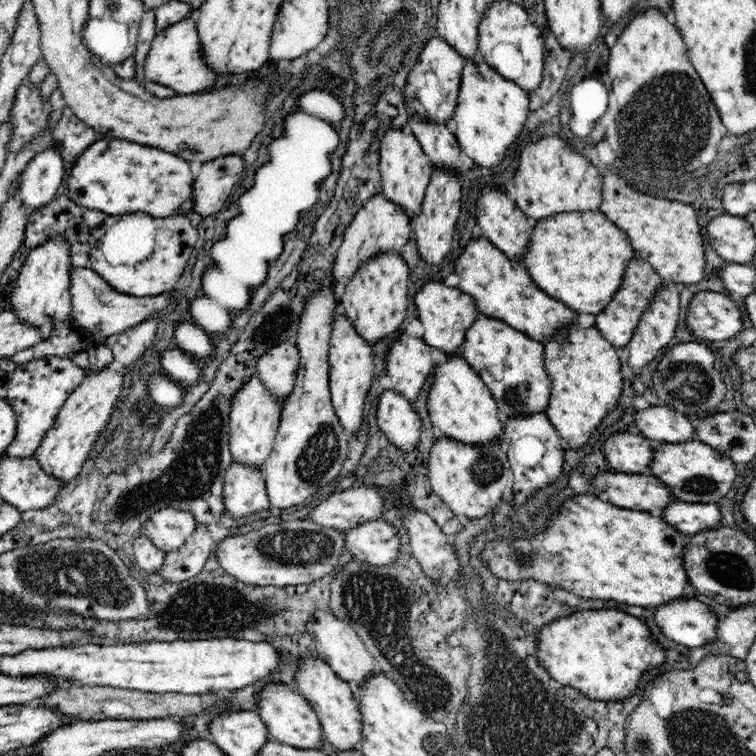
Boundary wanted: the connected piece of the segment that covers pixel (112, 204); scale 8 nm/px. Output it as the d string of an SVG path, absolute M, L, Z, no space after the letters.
M100 137L68 171L68 190L76 196L76 203L82 209L95 209L108 216L142 212L156 218L170 218L176 214L190 216L189 220L195 222L200 218L200 215L192 216L196 214L192 196L194 180L188 162L164 150L118 138Z

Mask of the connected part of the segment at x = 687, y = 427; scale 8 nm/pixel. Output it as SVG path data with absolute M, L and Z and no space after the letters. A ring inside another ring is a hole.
M659 404L635 414L638 433L655 443L682 444L698 440L690 419L670 407Z

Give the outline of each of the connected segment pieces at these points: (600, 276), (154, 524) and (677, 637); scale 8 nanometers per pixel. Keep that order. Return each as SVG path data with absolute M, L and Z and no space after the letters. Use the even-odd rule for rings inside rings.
M601 211L556 214L552 218L534 222L533 227L528 252L522 262L532 280L548 296L563 302L578 313L597 315L602 312L620 288L628 263L637 256L625 231L618 228Z
M165 508L155 512L145 525L146 537L158 549L169 553L178 550L190 538L197 522L188 511Z
M680 598L672 604L659 606L654 612L662 636L684 644L684 646L704 646L717 637L718 615L711 606L694 598Z

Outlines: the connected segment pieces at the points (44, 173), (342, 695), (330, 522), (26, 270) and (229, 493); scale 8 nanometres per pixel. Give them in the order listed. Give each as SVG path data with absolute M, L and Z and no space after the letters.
M50 146L35 154L18 176L17 196L23 206L35 211L53 202L64 173L64 163L56 149Z
M308 658L300 666L300 672L296 676L298 693L304 696L316 711L320 720L323 737L337 751L358 751L362 739L362 713L360 701L355 694L355 689L341 680L325 662L315 658Z
M354 484L341 492L329 492L326 502L318 504L310 514L316 524L346 532L365 522L382 520L384 497L374 484Z
M56 234L37 248L28 252L11 293L13 312L18 318L32 323L41 330L52 329L52 323L72 320L71 317L71 263L72 245L66 236Z
M233 462L224 474L222 503L224 512L235 521L270 509L262 470Z

